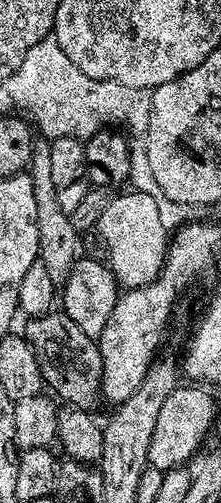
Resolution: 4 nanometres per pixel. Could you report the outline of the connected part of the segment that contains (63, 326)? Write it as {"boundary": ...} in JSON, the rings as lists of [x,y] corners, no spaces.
{"boundary":[[[63,313],[57,318],[40,317],[44,318],[30,319],[22,327],[22,333],[34,348],[34,356],[38,356],[45,387],[49,391],[52,389],[51,393],[69,407],[95,411],[95,406],[102,402],[102,356],[97,339],[86,336],[86,332],[82,332],[82,328],[78,328],[78,324],[74,324],[74,320]]]}

